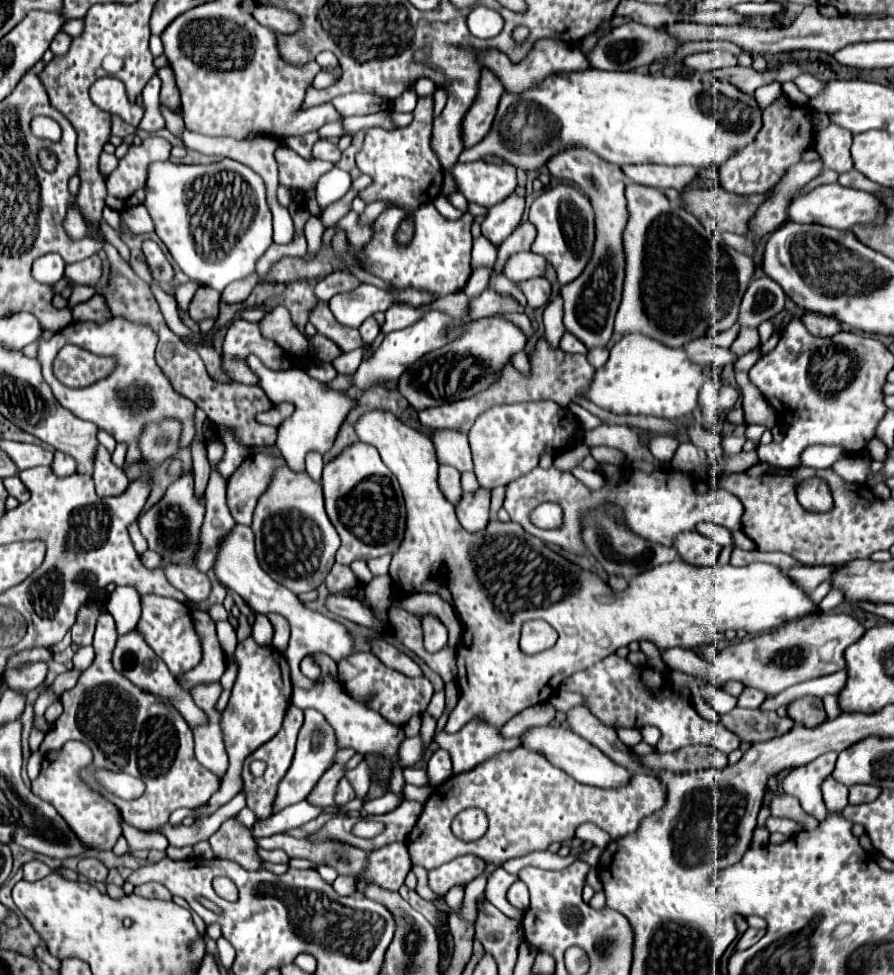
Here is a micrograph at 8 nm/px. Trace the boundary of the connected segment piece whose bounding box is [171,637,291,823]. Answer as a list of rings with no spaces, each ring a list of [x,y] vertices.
[[[253,637],[241,641],[235,649],[235,657],[239,661],[239,673],[237,681],[233,685],[231,699],[223,711],[223,739],[229,755],[229,769],[221,781],[221,789],[203,805],[197,807],[195,811],[179,809],[171,813],[171,823],[181,823],[183,819],[201,819],[213,815],[219,807],[229,803],[239,791],[241,791],[241,767],[243,759],[251,755],[255,749],[259,749],[263,743],[273,739],[279,733],[279,727],[283,725],[285,713],[291,703],[291,677],[289,677],[289,665],[283,653],[275,651],[269,645],[259,645]]]

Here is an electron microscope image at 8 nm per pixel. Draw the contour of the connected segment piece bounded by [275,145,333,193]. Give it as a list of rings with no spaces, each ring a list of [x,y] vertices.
[[[279,147],[275,151],[275,159],[279,165],[279,185],[297,191],[313,191],[319,177],[333,169],[333,163],[319,159],[303,159],[289,147]]]

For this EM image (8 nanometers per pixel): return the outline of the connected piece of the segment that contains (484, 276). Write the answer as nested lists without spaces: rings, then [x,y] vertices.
[[[475,267],[475,271],[471,273],[467,285],[463,287],[463,293],[473,299],[477,295],[481,295],[481,291],[487,287],[489,283],[489,277],[491,277],[491,269],[489,267]]]

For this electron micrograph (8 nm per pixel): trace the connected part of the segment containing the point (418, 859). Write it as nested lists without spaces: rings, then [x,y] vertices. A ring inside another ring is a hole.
[[[517,747],[513,751],[501,751],[499,755],[489,759],[487,763],[481,763],[479,767],[475,767],[467,773],[451,775],[451,779],[447,779],[439,787],[435,787],[433,795],[429,797],[429,801],[423,807],[419,821],[415,823],[411,835],[407,837],[407,847],[409,847],[409,855],[411,855],[413,865],[423,865],[425,869],[439,867],[439,865],[443,865],[459,855],[469,855],[469,853],[481,857],[483,861],[489,861],[486,863],[484,873],[467,884],[465,888],[463,909],[459,915],[466,921],[475,921],[477,917],[476,900],[483,895],[488,877],[503,861],[527,855],[531,851],[547,849],[553,841],[563,843],[567,839],[573,839],[577,825],[587,823],[587,821],[603,827],[613,839],[635,833],[639,829],[639,823],[643,817],[653,815],[655,811],[665,807],[665,801],[667,801],[665,791],[667,791],[667,787],[663,785],[661,779],[657,779],[653,775],[643,775],[643,773],[633,775],[629,785],[623,789],[599,789],[599,787],[583,785],[583,783],[571,779],[565,771],[553,767],[543,755],[535,755],[533,751]],[[469,807],[477,807],[477,809],[485,811],[485,815],[489,819],[489,829],[481,839],[465,843],[451,833],[451,821],[457,813],[461,813],[463,809],[469,809]]]

